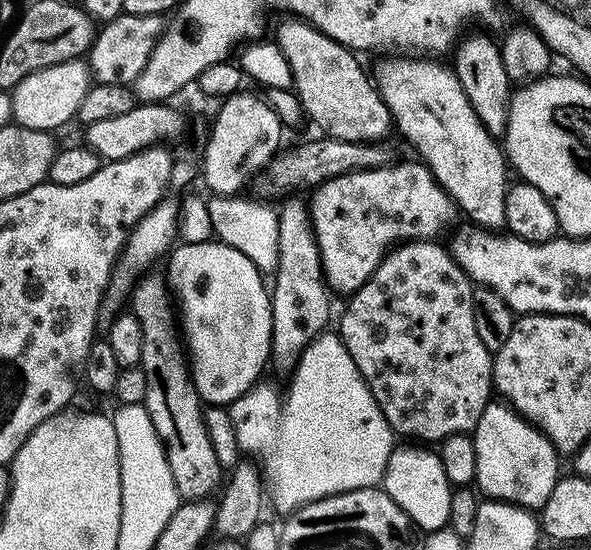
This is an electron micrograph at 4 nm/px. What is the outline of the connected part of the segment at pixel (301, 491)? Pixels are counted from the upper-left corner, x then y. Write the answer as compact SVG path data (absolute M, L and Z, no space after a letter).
M320 334L304 350L303 356L299 360L293 375L290 377L291 389L287 392L287 401L283 404L283 409L279 412L279 400L275 396L271 396L271 392L266 388L263 382L260 382L246 392L240 400L236 400L233 405L233 417L236 428L236 443L238 447L245 453L252 452L254 459L261 462L261 471L265 481L266 491L269 493L269 500L275 503L275 508L282 514L290 514L296 508L307 504L310 500L320 500L326 496L333 496L337 492L352 492L355 488L369 488L378 485L383 479L383 471L387 465L393 451L393 433L389 422L385 422L385 418L381 414L381 410L377 406L377 402L373 398L373 394L369 390L367 383L363 381L363 375L357 370L357 366L353 362L353 358L349 358L349 350L345 350L343 341L338 335Z

